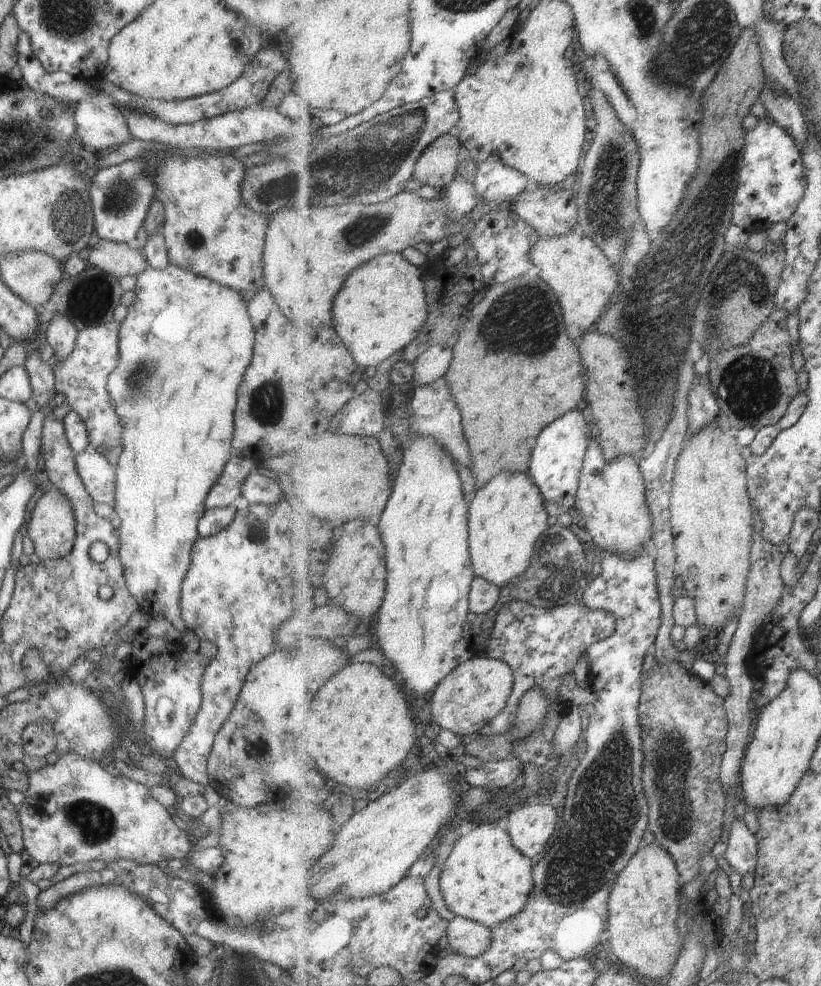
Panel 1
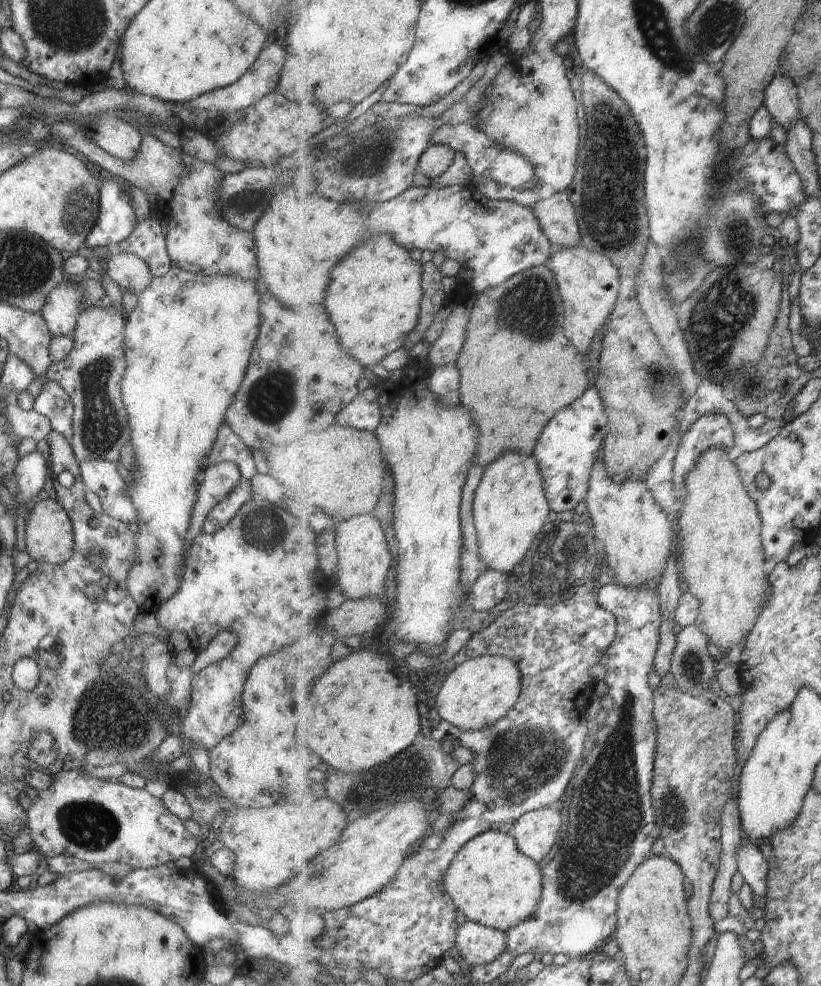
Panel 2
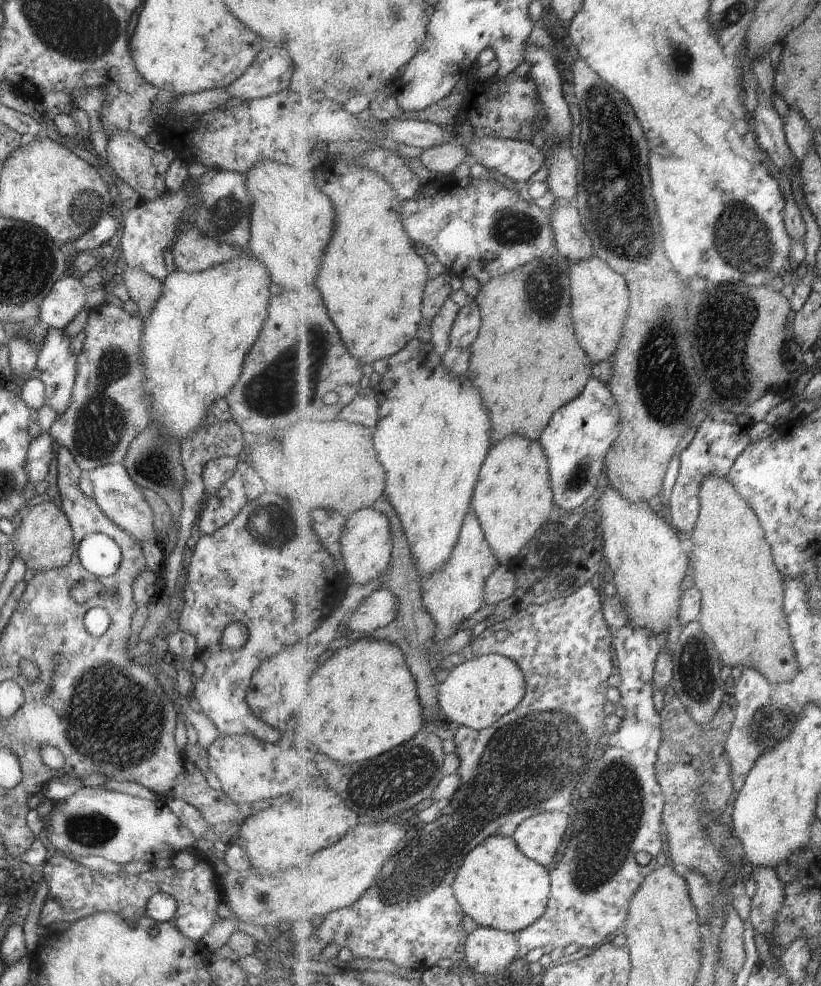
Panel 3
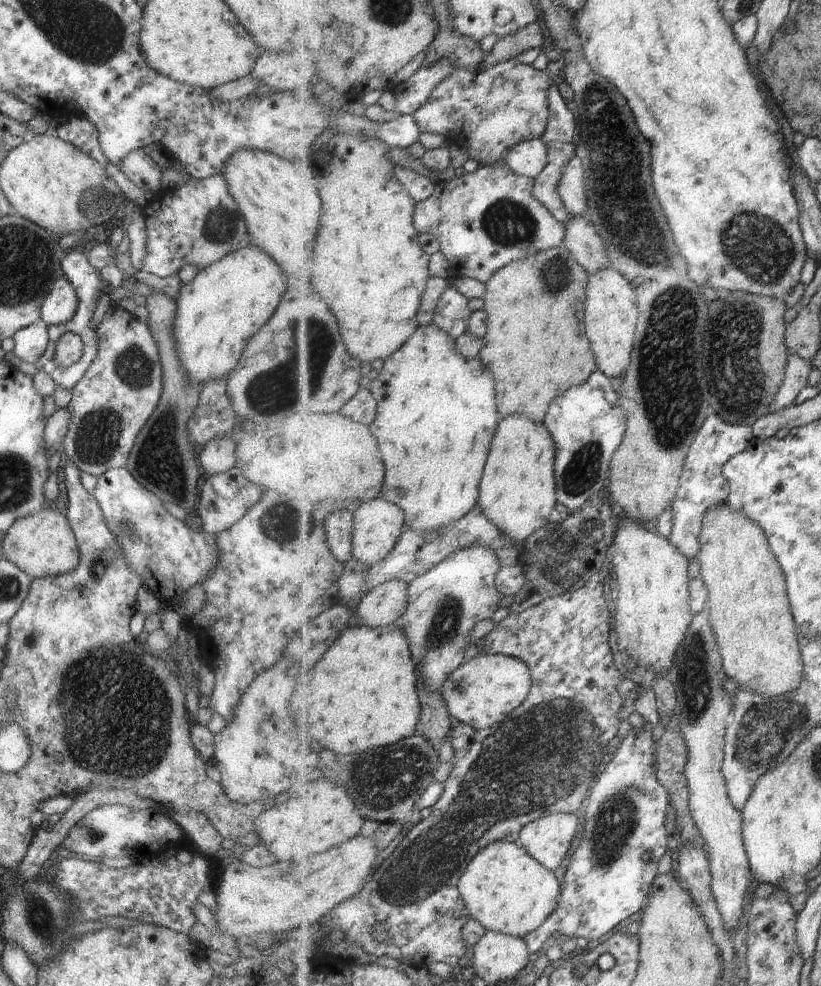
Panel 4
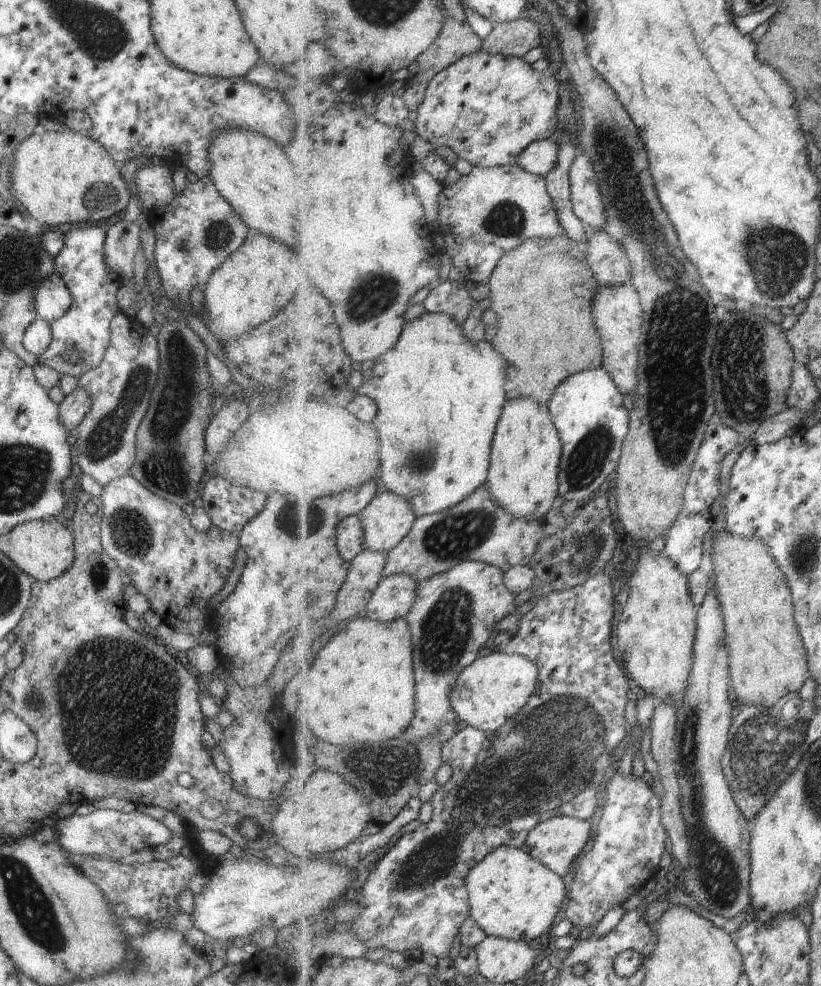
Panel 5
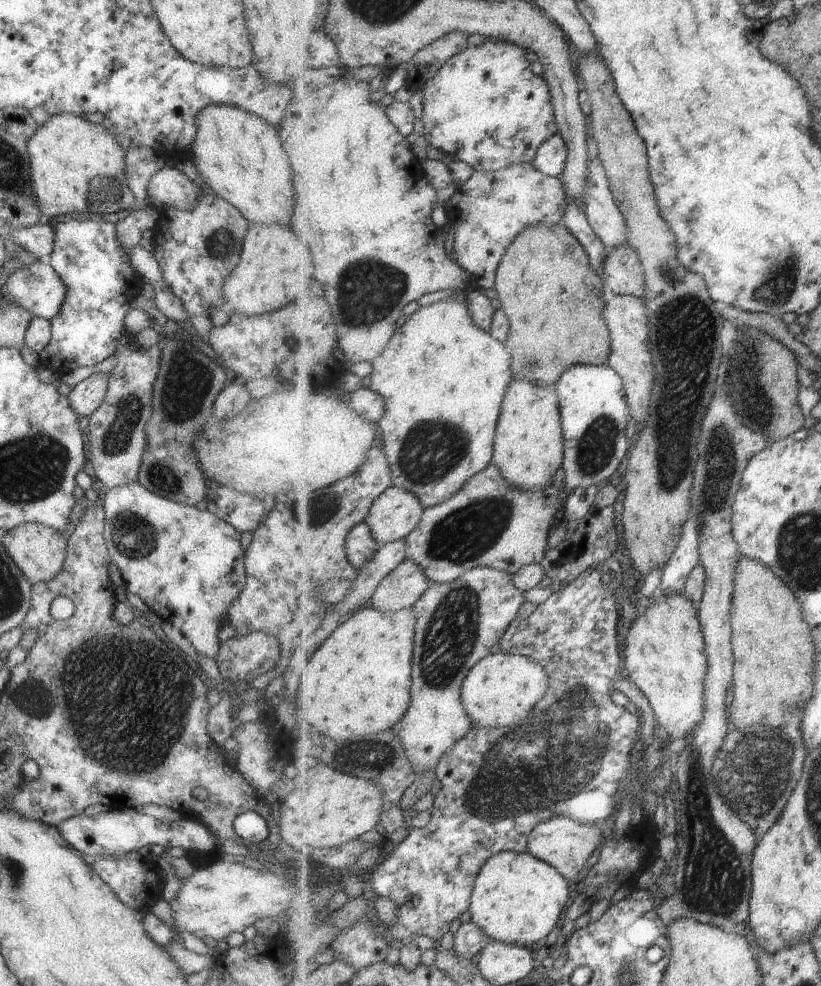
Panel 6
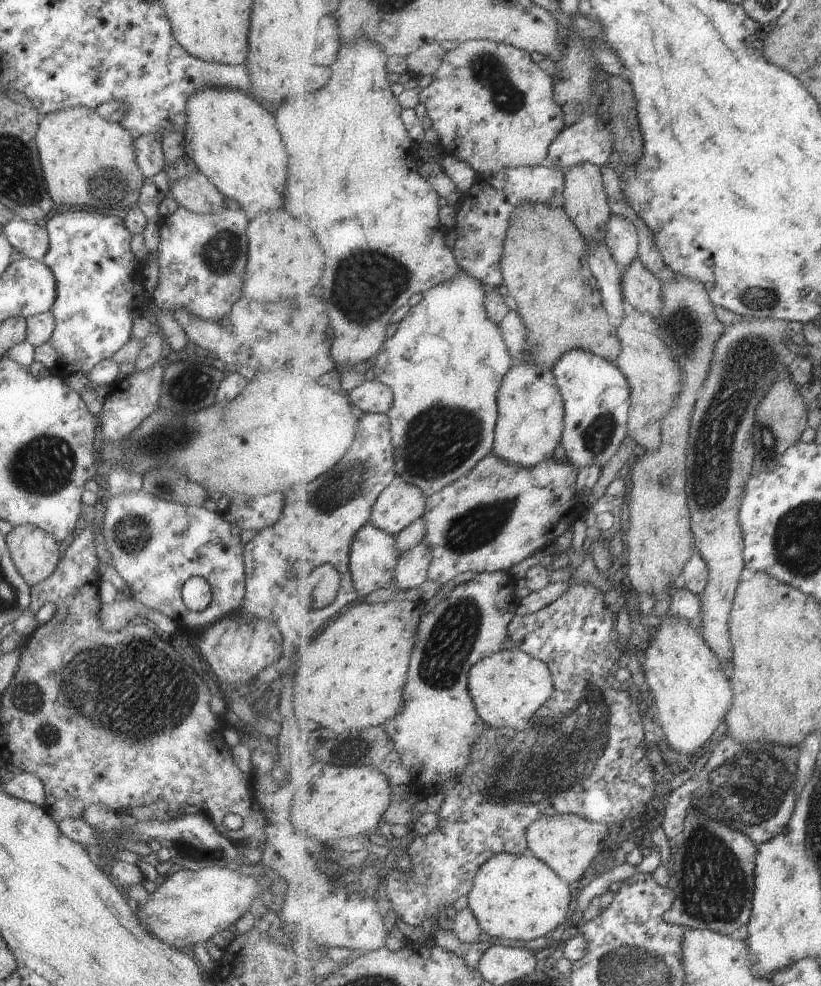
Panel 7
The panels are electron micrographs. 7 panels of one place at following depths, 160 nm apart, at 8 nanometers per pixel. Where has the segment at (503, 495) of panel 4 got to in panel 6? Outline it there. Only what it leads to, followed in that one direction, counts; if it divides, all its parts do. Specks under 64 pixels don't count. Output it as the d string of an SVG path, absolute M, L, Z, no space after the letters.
M513 380L504 398L494 443L492 463L501 469L509 484L524 491L539 491L551 485L553 476L557 474L559 468L562 468L565 452L563 417L555 387L531 381Z

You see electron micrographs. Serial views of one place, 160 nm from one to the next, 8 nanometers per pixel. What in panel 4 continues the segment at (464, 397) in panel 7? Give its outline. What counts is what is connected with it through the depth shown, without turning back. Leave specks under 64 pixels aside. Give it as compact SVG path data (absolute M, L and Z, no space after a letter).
M434 322L428 325L421 325L395 354L384 360L382 369L379 370L370 382L370 391L375 395L378 402L378 411L375 420L371 423L370 431L376 436L380 444L381 454L384 459L386 473L381 495L387 500L393 501L401 508L404 508L406 514L407 526L411 525L414 529L428 531L447 527L449 523L455 523L457 519L464 517L480 499L480 484L484 475L484 470L488 462L488 456L492 447L492 440L495 438L495 430L501 422L501 414L497 410L495 402L495 378L487 370L481 358L471 358L467 360L456 347L456 340L451 338L442 328L439 328Z

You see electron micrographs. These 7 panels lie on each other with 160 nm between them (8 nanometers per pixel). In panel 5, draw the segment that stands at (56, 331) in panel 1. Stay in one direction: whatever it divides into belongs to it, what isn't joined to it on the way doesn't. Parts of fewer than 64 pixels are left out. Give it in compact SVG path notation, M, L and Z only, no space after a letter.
M55 272L51 273L34 290L36 316L48 323L63 316L71 304L71 295L64 280Z

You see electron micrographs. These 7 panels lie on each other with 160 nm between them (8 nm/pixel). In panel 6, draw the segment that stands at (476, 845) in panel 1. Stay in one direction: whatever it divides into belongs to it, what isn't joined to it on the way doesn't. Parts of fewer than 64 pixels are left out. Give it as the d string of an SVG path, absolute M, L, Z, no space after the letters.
M503 851L492 856L476 878L470 904L471 920L493 940L529 946L558 930L563 910L571 898L570 882L553 865L533 853Z

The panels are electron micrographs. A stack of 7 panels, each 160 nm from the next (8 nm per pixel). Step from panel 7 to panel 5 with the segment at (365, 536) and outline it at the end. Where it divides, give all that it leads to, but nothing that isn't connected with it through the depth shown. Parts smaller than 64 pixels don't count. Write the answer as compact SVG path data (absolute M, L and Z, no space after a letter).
M358 515L344 518L337 527L337 546L340 555L350 563L365 550L364 525Z

